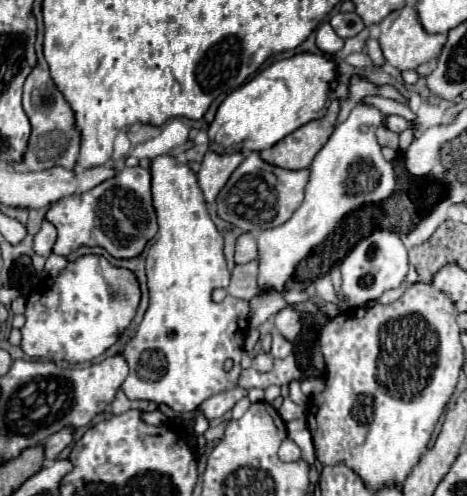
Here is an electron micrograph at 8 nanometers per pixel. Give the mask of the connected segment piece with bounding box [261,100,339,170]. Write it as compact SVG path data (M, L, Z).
M331 100L323 118L303 124L299 130L283 138L283 142L277 142L273 148L263 150L261 158L265 162L271 162L273 166L283 166L289 170L307 168L313 162L315 154L325 146L327 138L331 136L337 114L339 114L339 100Z

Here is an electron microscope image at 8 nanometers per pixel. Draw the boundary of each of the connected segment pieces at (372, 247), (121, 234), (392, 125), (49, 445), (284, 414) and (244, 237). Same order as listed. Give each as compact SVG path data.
M377 230L369 238L363 238L359 246L339 264L341 270L341 294L347 298L349 306L359 308L369 300L377 300L385 290L399 288L407 274L407 250L397 232Z
M139 166L123 168L93 190L69 196L53 204L47 220L57 226L55 254L67 256L79 246L103 246L115 258L133 258L157 232L155 208L151 204L151 174Z
M387 116L385 118L385 126L389 128L389 130L393 130L393 132L403 132L403 130L411 130L413 128L413 122L411 120L405 120L405 118L401 118L401 116Z
M65 426L59 432L51 434L45 442L45 458L55 460L71 444L71 440L73 440L73 430L69 426Z
M285 398L281 408L279 408L279 416L289 422L289 420L297 420L297 418L305 418L305 410L301 406L297 406L291 398Z
M245 232L235 242L235 264L251 262L257 256L257 240L253 234Z

